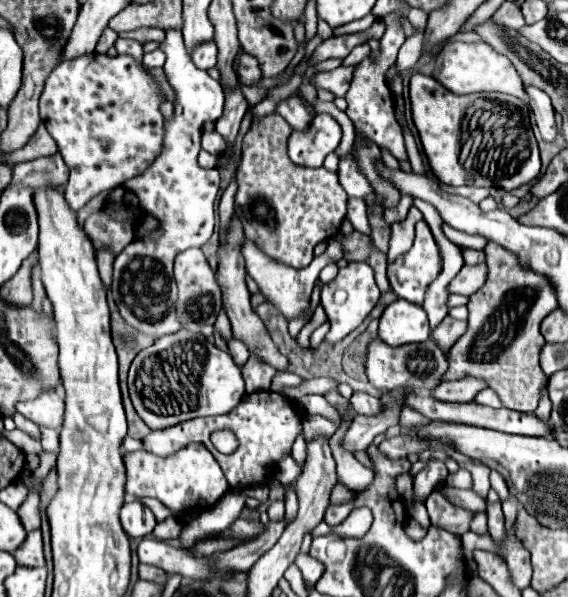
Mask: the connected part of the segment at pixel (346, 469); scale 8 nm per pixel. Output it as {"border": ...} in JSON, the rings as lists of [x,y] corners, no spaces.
{"border":[[[348,403],[348,417],[344,417],[343,414],[340,417],[342,417],[341,426],[336,430],[332,438],[330,438],[330,446],[332,446],[332,455],[334,457],[334,460],[336,460],[336,472],[338,472],[338,480],[340,480],[340,484],[344,484],[344,486],[348,486],[350,490],[354,490],[354,492],[358,492],[358,490],[364,490],[366,486],[370,486],[372,484],[372,478],[374,478],[374,472],[372,470],[368,470],[366,466],[362,466],[350,452],[346,452],[346,450],[342,447],[342,439],[350,427],[352,423],[351,415],[353,413],[353,408],[351,403]]]}

